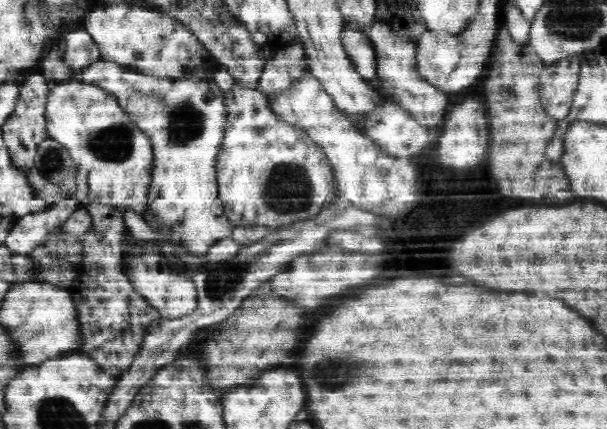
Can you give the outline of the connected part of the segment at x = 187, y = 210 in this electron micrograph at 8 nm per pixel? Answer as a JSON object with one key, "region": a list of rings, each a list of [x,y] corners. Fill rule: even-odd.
{"region":[[[99,58],[82,69],[80,75],[86,83],[98,85],[120,103],[120,107],[128,114],[130,121],[150,140],[153,164],[148,175],[148,191],[146,204],[142,209],[142,218],[152,227],[168,231],[178,239],[186,251],[196,257],[204,257],[209,249],[222,237],[230,237],[232,225],[224,215],[224,206],[218,198],[216,183],[216,153],[224,133],[226,106],[222,90],[214,79],[170,79],[170,77],[154,77],[151,73],[128,71],[122,64]]]}

